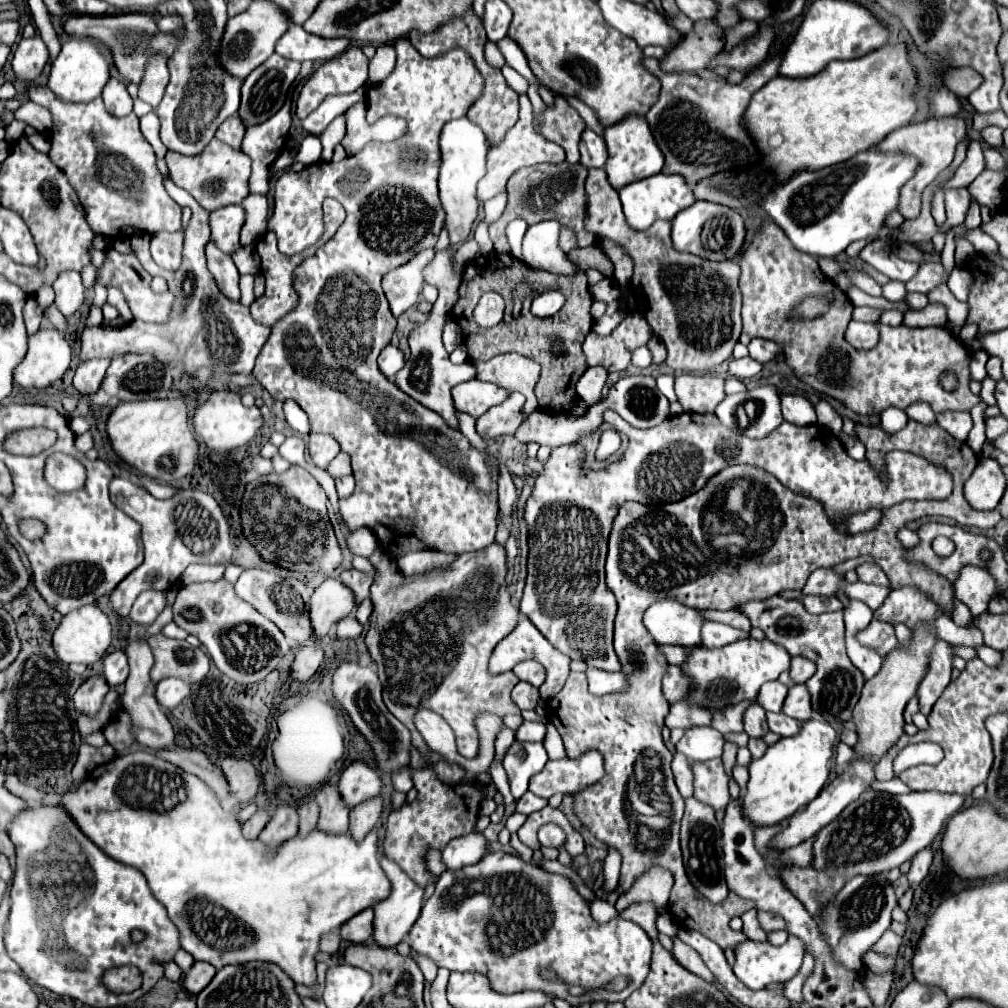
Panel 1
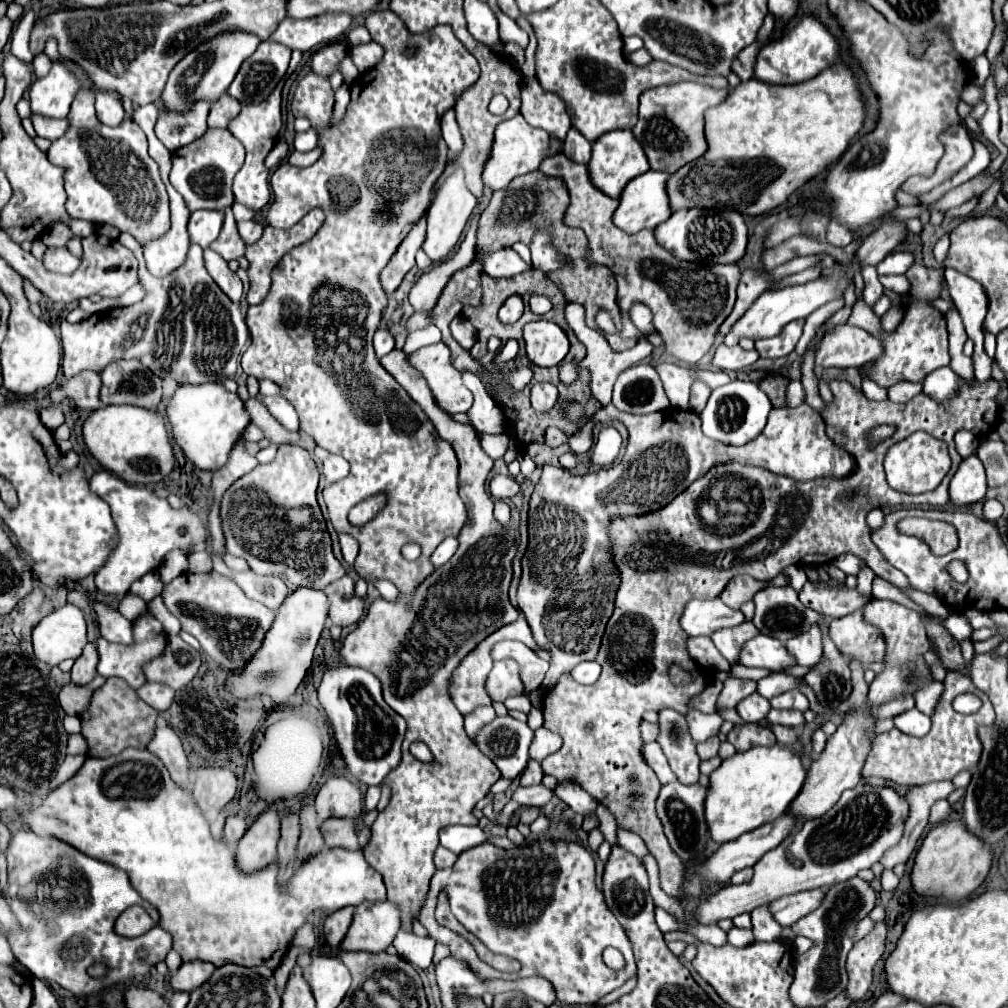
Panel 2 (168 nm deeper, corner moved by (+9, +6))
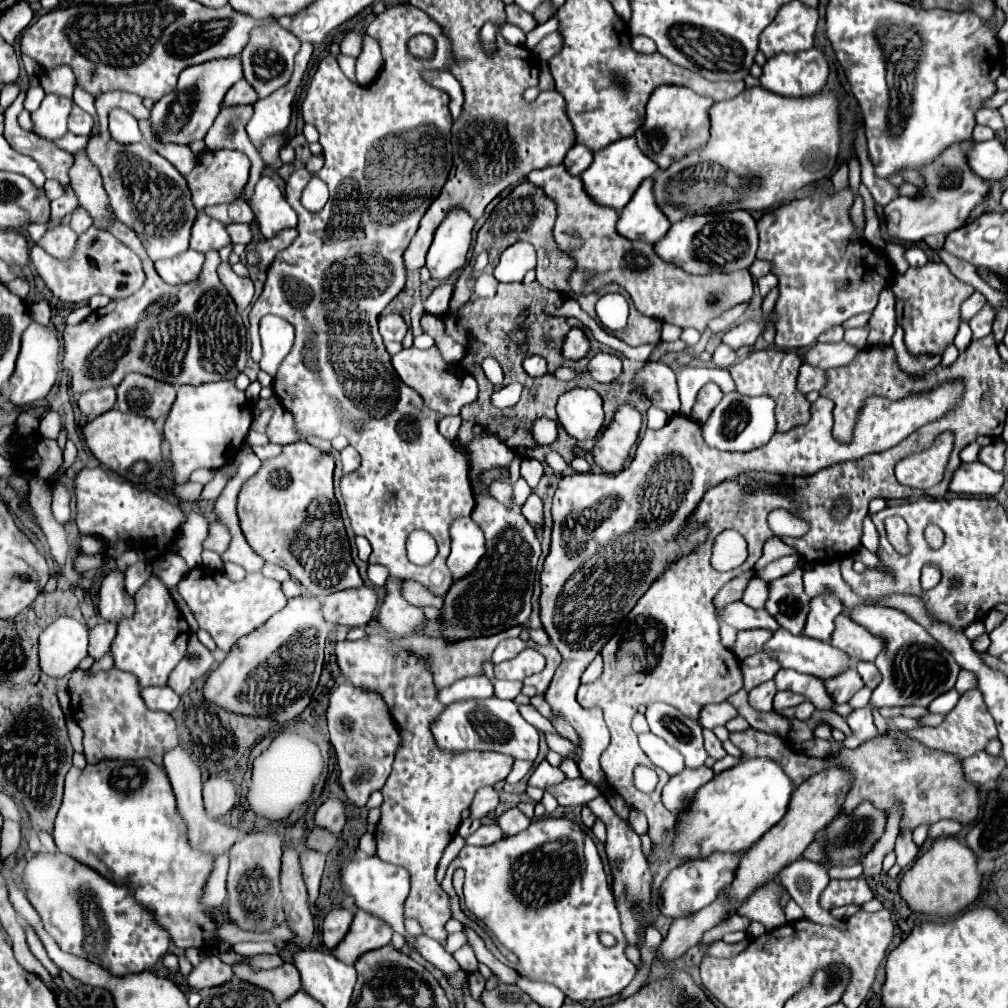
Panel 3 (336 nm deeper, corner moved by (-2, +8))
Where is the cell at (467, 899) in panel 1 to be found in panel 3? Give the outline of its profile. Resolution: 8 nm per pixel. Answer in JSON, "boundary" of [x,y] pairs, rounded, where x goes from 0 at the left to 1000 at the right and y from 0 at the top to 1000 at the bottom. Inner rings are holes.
{"boundary":[[[536,812],[536,813],[530,813],[516,827],[502,829],[492,837],[476,839],[476,841],[460,839],[456,847],[446,855],[442,863],[442,871],[438,875],[438,881],[448,891],[450,911],[454,911],[460,917],[462,907],[456,903],[454,889],[448,881],[448,865],[452,861],[462,863],[460,895],[464,899],[464,905],[472,913],[480,915],[480,919],[504,942],[508,942],[514,948],[514,956],[502,954],[502,950],[496,948],[492,937],[482,937],[484,942],[490,944],[490,948],[496,954],[510,960],[516,968],[522,968],[524,972],[550,976],[569,994],[597,992],[597,990],[615,986],[631,968],[629,956],[619,946],[621,931],[615,921],[615,909],[609,899],[609,889],[603,879],[599,859],[593,849],[593,841],[587,835],[587,831],[571,815],[565,815],[562,812]],[[595,923],[609,927],[611,937],[607,940],[601,940],[599,937],[595,937],[593,933]]]}

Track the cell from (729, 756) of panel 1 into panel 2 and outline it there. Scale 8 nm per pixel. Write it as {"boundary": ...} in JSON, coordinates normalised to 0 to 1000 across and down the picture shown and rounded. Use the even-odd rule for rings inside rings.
{"boundary":[[[709,730],[709,732],[703,732],[701,736],[697,736],[697,740],[691,742],[691,748],[695,754],[703,754],[707,750],[711,750],[713,746],[713,740],[715,740],[715,734]]]}

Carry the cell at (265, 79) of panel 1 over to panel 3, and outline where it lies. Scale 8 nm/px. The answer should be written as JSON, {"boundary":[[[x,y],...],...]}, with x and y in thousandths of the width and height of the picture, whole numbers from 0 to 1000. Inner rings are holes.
{"boundary":[[[276,22],[252,28],[252,32],[248,34],[248,44],[244,44],[242,52],[238,54],[238,60],[240,60],[242,77],[250,83],[250,87],[256,91],[258,97],[264,97],[266,93],[270,93],[272,89],[276,89],[288,79],[292,67],[292,56],[296,48],[298,48],[298,40],[290,36],[284,28],[280,28]]]}

